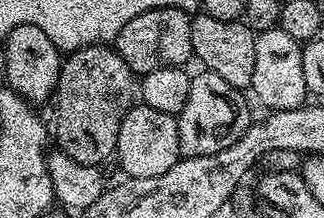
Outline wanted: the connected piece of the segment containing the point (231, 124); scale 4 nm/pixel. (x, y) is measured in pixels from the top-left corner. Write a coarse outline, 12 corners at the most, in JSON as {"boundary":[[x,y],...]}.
{"boundary":[[191,76],[176,115],[182,157],[216,155],[252,124],[247,94]]}

